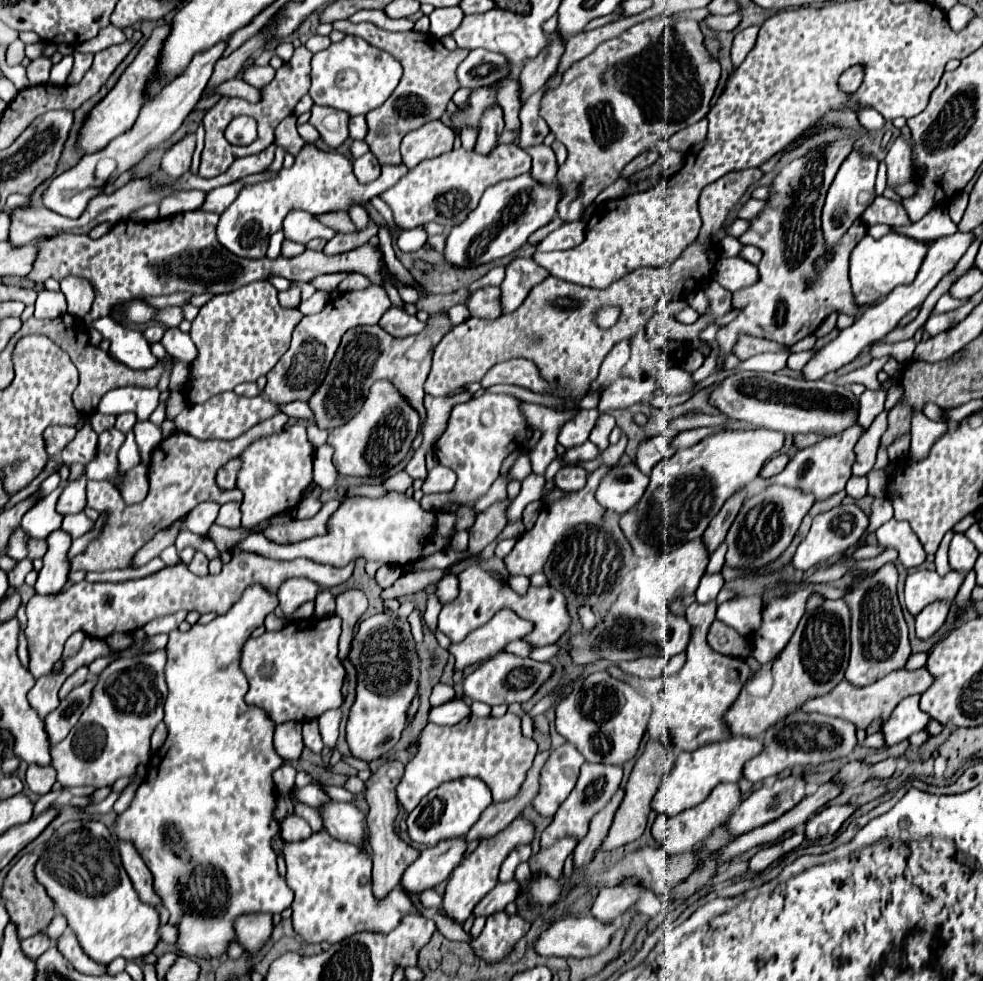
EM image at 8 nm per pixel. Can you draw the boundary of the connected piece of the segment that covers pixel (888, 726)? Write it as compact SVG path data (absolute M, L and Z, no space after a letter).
M921 695L905 697L895 707L895 711L891 713L891 719L883 725L885 743L889 747L897 745L897 743L901 743L905 739L909 739L913 733L919 733L919 731L927 729L929 721L931 721L931 715L927 715L925 711L921 711L919 699L921 699Z

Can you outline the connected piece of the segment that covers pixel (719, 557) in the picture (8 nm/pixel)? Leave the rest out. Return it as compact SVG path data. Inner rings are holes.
M721 543L717 547L717 551L711 555L709 559L709 565L707 565L707 573L721 573L723 569L723 563L725 563L725 551L727 551L727 545Z

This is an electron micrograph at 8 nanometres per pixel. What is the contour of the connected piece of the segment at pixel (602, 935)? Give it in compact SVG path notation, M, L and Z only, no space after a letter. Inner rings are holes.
M565 917L537 939L535 949L545 957L593 957L611 943L615 931L615 921L607 925L595 917Z

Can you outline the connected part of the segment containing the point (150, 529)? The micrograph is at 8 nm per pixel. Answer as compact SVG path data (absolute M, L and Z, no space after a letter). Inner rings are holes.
M275 415L267 421L261 421L259 425L253 425L247 433L239 435L237 439L225 441L225 439L211 439L211 441L199 441L187 433L173 433L169 439L165 439L159 449L155 449L151 467L149 467L149 495L139 505L127 506L117 488L109 481L87 481L87 505L103 511L109 511L109 519L105 523L105 529L97 541L93 541L83 553L75 555L71 559L71 571L111 571L111 569L125 569L131 567L131 561L135 553L151 541L151 537L159 531L171 525L173 521L185 517L195 505L205 501L215 501L220 505L231 501L241 502L243 493L235 489L221 489L215 481L217 471L231 461L237 453L243 453L247 445L253 441L259 441L261 437L279 433L285 429L289 417L287 415Z

